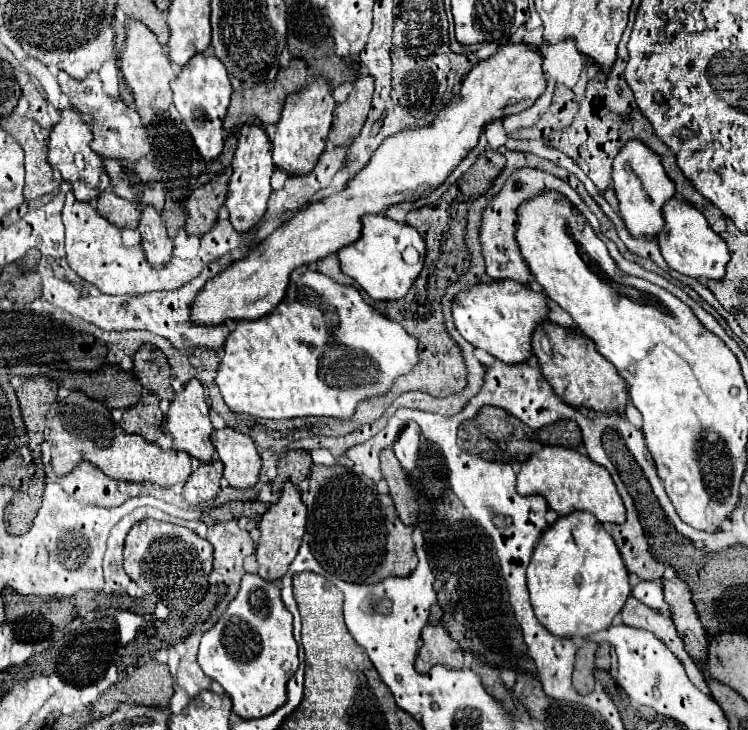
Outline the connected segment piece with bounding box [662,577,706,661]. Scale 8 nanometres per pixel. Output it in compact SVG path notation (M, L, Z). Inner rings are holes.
M680 577L662 579L662 585L664 585L664 599L670 605L676 631L680 633L688 653L694 659L702 661L706 657L706 631L696 615L688 585Z

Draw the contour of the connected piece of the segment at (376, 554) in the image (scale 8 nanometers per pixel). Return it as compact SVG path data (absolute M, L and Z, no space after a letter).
M314 465L310 487L302 491L308 507L306 531L312 539L312 555L332 575L352 583L378 583L390 575L406 577L418 563L412 527L404 525L390 495L380 493L364 475L348 473L342 465Z

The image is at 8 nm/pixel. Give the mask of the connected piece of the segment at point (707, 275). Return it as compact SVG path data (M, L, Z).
M676 197L664 203L662 217L664 227L658 233L658 245L668 267L696 279L722 279L726 263L730 261L730 251L722 237L712 231L706 217L694 205Z

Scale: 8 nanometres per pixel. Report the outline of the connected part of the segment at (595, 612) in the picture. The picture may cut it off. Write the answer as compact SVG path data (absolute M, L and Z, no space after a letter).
M584 511L560 517L542 533L528 567L528 589L536 617L558 637L588 637L606 629L630 595L620 551L602 523Z

